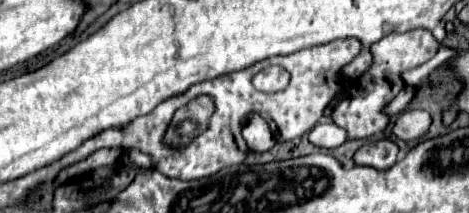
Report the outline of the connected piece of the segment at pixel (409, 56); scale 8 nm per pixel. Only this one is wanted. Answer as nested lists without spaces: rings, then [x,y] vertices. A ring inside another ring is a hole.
[[[409,30],[405,34],[389,34],[371,46],[373,64],[367,72],[363,72],[349,90],[349,96],[335,106],[331,118],[337,126],[347,130],[349,138],[369,138],[377,132],[383,132],[390,122],[388,116],[383,116],[383,106],[389,104],[403,88],[401,74],[409,68],[415,68],[431,58],[437,50],[435,38],[431,38],[429,30]]]

